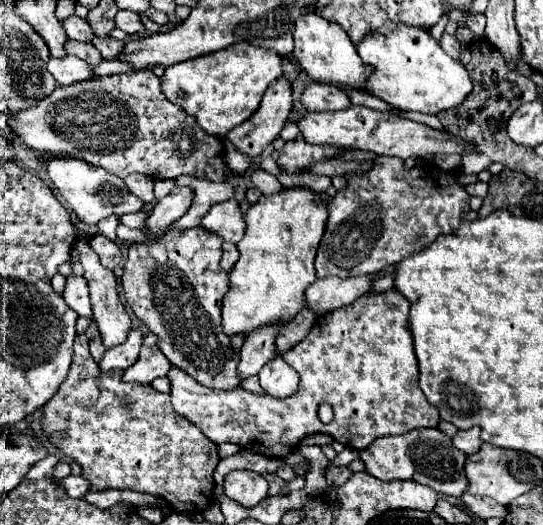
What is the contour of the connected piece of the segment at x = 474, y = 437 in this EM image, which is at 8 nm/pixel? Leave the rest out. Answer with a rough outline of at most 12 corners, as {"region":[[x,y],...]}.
{"region":[[480,428],[460,430],[452,444],[466,454],[482,446]]}

